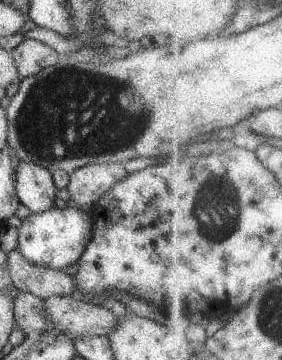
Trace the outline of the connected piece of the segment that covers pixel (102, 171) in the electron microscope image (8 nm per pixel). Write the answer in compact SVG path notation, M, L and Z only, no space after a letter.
M89 164L69 175L68 191L76 208L90 213L96 201L108 189L127 177L126 169L120 164Z

